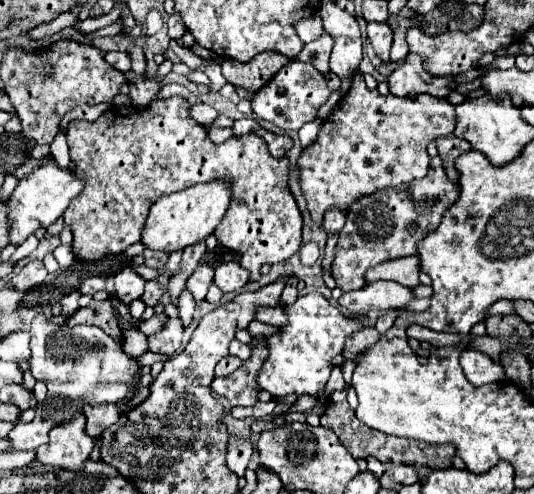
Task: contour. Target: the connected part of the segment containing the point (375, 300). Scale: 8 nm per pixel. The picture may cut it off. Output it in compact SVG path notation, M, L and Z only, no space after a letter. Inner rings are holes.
M377 280L365 284L355 292L347 292L339 298L339 304L351 310L353 314L367 314L369 310L403 310L415 300L411 288L401 286L399 282Z

